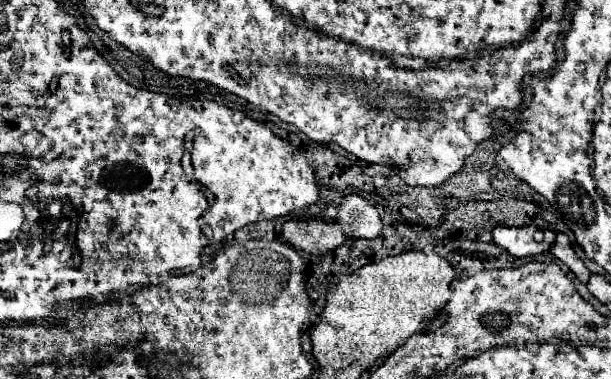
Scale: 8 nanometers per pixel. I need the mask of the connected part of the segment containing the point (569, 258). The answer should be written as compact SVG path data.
M558 234L558 236L556 236L556 242L552 244L550 252L552 252L560 262L564 262L564 264L576 274L576 278L578 278L582 284L588 282L590 270L588 270L588 268L584 266L584 262L576 256L576 252L574 252L574 248L572 248L572 244L570 244L570 240L568 240L566 234Z

